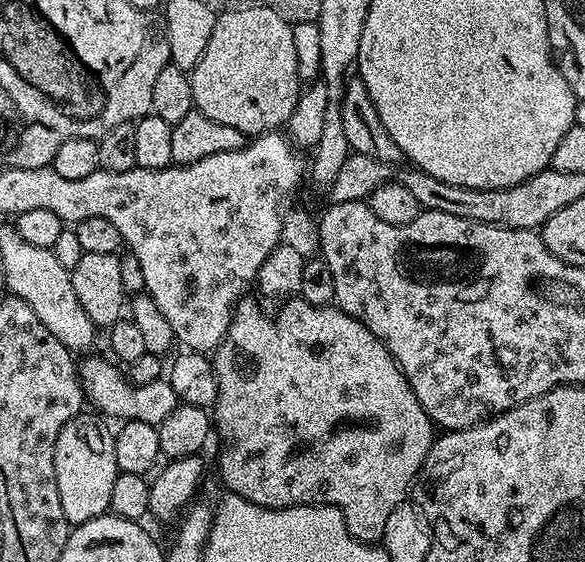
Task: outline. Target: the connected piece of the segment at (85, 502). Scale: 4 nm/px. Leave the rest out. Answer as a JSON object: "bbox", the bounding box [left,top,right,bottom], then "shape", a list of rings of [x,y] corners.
{"bbox":[55,414,118,526],"shape":[[[82,414],[71,418],[71,422],[59,430],[59,438],[55,438],[55,486],[59,486],[59,502],[71,526],[91,522],[91,518],[99,518],[109,512],[111,489],[118,474],[114,433],[111,428],[109,432],[105,425],[108,423],[100,415],[92,415]]]}

